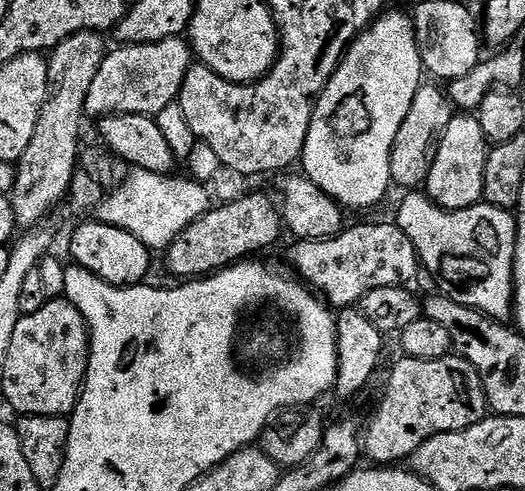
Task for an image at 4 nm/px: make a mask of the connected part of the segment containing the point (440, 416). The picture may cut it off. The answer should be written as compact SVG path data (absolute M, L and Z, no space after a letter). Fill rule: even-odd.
M449 355L443 357L442 359L414 359L413 357L401 356L399 358L400 362L393 367L388 373L388 382L384 385L384 394L380 397L380 406L376 409L376 414L369 419L368 425L366 421L366 428L362 433L362 449L366 454L367 460L369 462L375 463L380 467L392 467L397 463L404 463L411 458L414 451L418 451L418 447L422 447L422 443L426 443L426 439L430 439L436 433L453 433L454 431L462 431L466 427L474 427L474 423L484 420L485 417L489 416L490 410L488 407L488 400L486 399L486 391L482 387L482 379L478 375L478 371L474 371L474 367L470 367L470 363L465 357L459 355Z

